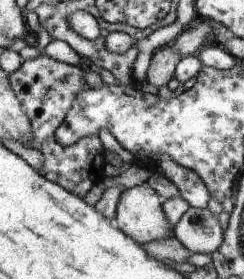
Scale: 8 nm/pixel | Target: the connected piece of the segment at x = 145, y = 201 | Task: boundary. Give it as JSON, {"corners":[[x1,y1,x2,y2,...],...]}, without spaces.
{"corners":[[148,182,126,189,118,205,115,224,142,246,170,239,175,236,174,225,167,219,163,204,164,200]]}

